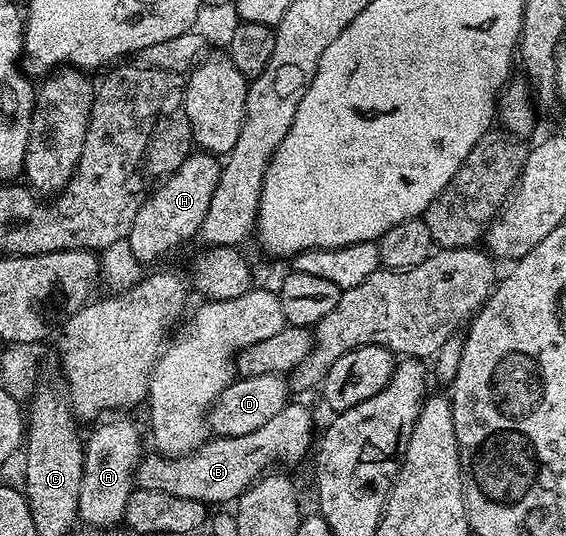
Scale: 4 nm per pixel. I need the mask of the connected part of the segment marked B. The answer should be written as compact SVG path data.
M297 400L287 402L286 407L264 428L248 432L248 436L231 438L211 437L202 443L200 449L185 456L168 456L150 452L138 464L136 482L138 486L172 492L172 496L184 496L184 500L200 500L207 504L230 502L258 481L260 475L273 462L298 462L310 448L314 430L314 418L306 406Z

